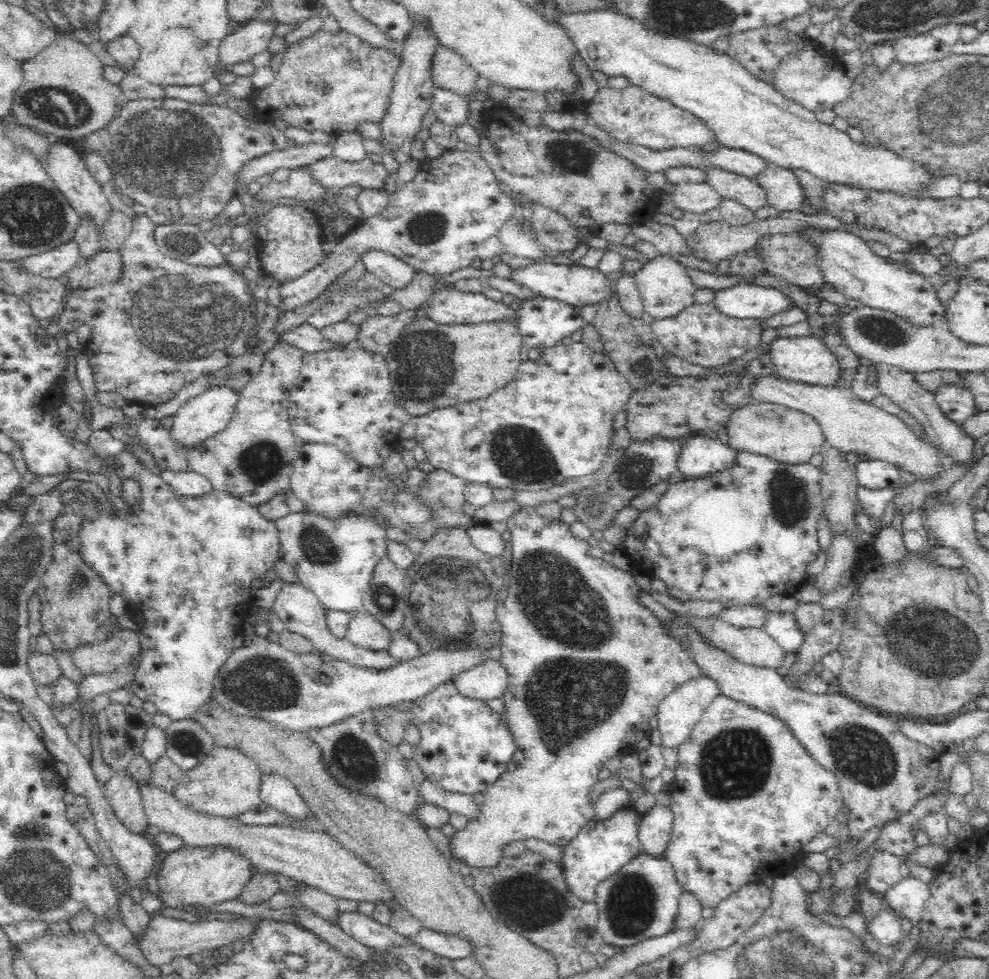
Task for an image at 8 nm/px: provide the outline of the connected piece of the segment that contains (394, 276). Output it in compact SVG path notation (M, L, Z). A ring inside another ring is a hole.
M370 249L360 257L365 268L376 273L393 290L412 284L412 278L417 271L402 259L381 250Z

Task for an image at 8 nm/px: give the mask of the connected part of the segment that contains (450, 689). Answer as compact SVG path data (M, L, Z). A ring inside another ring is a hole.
M454 679L444 681L412 700L412 708L408 711L412 724L420 730L420 740L412 747L412 758L422 769L424 778L444 790L463 795L485 793L506 772L506 766L518 748L504 713L494 712L486 699L470 698L462 694Z

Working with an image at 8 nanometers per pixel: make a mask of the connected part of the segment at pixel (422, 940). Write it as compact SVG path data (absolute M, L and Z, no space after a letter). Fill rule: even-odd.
M423 927L412 939L424 949L452 960L472 957L476 950L476 943L466 935L440 932L428 927Z

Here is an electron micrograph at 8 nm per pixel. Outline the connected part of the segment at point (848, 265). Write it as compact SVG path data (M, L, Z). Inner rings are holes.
M814 227L802 228L795 234L813 246L813 261L823 279L847 299L859 301L861 305L894 311L902 317L908 317L916 325L945 321L945 305L938 298L932 279L876 255L868 246L868 240L858 237L858 233Z

